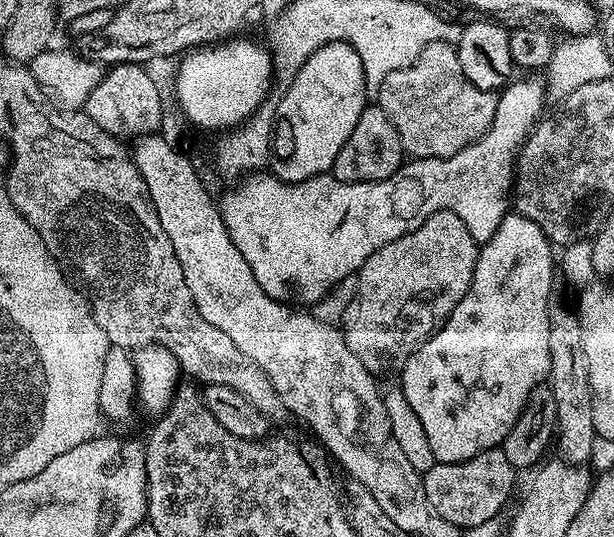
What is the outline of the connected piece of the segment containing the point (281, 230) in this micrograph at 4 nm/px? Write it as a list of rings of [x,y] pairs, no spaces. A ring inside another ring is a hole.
[[[535,74],[524,76],[527,76],[524,80],[512,79],[498,93],[499,101],[497,102],[497,110],[495,111],[495,117],[491,123],[490,130],[481,138],[477,138],[477,142],[465,146],[465,150],[461,150],[444,160],[438,160],[437,158],[411,158],[389,178],[371,180],[368,184],[341,182],[336,176],[330,174],[314,176],[300,184],[286,184],[283,180],[278,180],[274,174],[251,174],[242,182],[236,183],[232,187],[236,188],[232,192],[225,193],[223,200],[221,199],[223,221],[229,230],[229,238],[233,238],[233,246],[237,246],[237,250],[241,250],[241,255],[245,257],[245,262],[249,262],[249,270],[253,270],[253,278],[257,278],[261,290],[265,290],[265,294],[269,294],[269,298],[273,298],[274,300],[290,302],[295,306],[313,306],[318,300],[324,300],[345,278],[356,275],[359,269],[362,268],[363,263],[377,250],[381,250],[381,246],[389,246],[389,242],[397,242],[397,238],[401,238],[405,234],[417,230],[417,226],[421,226],[421,222],[425,222],[425,218],[429,218],[433,214],[442,211],[457,214],[457,218],[461,218],[461,222],[465,222],[465,226],[469,226],[469,234],[473,234],[476,244],[481,246],[485,242],[489,242],[489,238],[493,238],[493,234],[497,234],[497,226],[501,226],[501,222],[507,217],[509,211],[509,201],[513,196],[513,181],[517,171],[519,150],[523,147],[524,142],[527,141],[528,136],[531,135],[532,128],[539,123],[543,115],[543,100],[545,97],[544,81],[540,77],[538,80],[535,77],[538,75]]]

